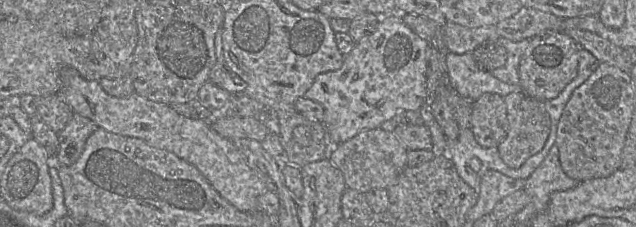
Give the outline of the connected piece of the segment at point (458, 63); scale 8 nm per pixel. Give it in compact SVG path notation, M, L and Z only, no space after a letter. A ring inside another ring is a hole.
M448 53L446 67L449 84L465 99L476 101L484 93L495 93L502 97L521 92L518 85L504 83L491 72L481 69L472 53Z

